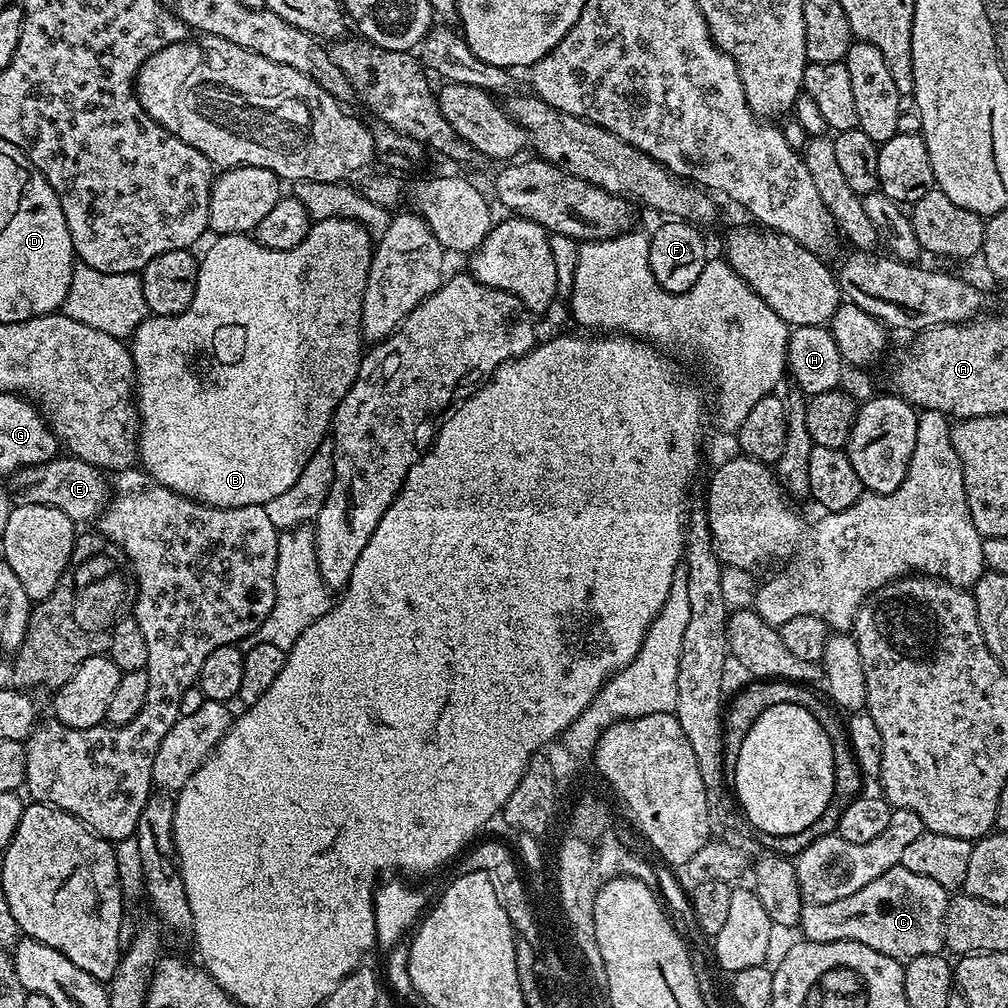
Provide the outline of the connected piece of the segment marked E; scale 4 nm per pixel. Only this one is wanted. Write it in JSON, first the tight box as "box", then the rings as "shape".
{"box":[10,454,110,522],"shape":[[[60,454],[44,464],[26,466],[12,473],[10,492],[19,503],[54,506],[77,522],[95,521],[108,507],[110,499],[110,484],[106,476],[104,480],[104,476],[105,473],[92,464],[78,460],[71,454]]]}

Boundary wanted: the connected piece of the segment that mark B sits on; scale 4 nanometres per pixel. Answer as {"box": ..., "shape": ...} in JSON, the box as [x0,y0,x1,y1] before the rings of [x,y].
{"box":[130,218,374,508],"shape":[[[342,218],[317,220],[309,228],[306,238],[294,250],[270,250],[248,234],[216,236],[213,244],[199,257],[198,282],[194,298],[184,312],[176,316],[153,316],[136,325],[130,337],[132,367],[135,379],[140,379],[138,396],[138,460],[143,471],[162,486],[174,490],[179,496],[188,496],[198,504],[215,508],[238,506],[267,506],[271,500],[284,494],[298,482],[298,474],[329,435],[332,415],[342,398],[354,386],[362,359],[362,298],[366,294],[368,271],[372,261],[374,236],[360,223]]]}

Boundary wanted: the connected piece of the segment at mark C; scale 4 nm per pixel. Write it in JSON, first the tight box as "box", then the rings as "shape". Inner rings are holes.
{"box":[798,866,949,962],"shape":[[[897,866],[874,878],[874,882],[862,886],[855,894],[838,898],[838,902],[805,904],[798,928],[804,931],[801,932],[803,939],[810,942],[862,942],[862,946],[870,946],[870,950],[878,950],[878,954],[907,962],[926,954],[937,954],[944,948],[944,915],[948,912],[949,899],[949,889],[938,886],[934,878],[922,878],[922,874],[914,874],[914,870]]]}

